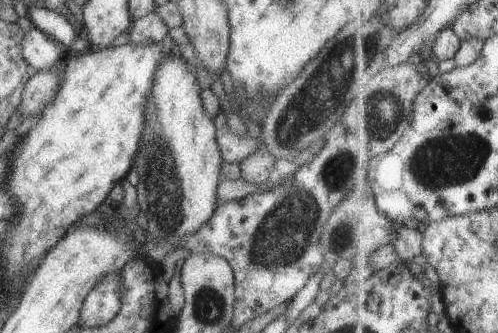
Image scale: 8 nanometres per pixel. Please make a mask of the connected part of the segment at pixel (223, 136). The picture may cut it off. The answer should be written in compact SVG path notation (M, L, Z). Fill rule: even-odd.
M217 114L212 120L215 126L215 141L222 161L238 165L256 150L258 139L249 138L245 134L237 137L237 135L230 133L223 114Z

